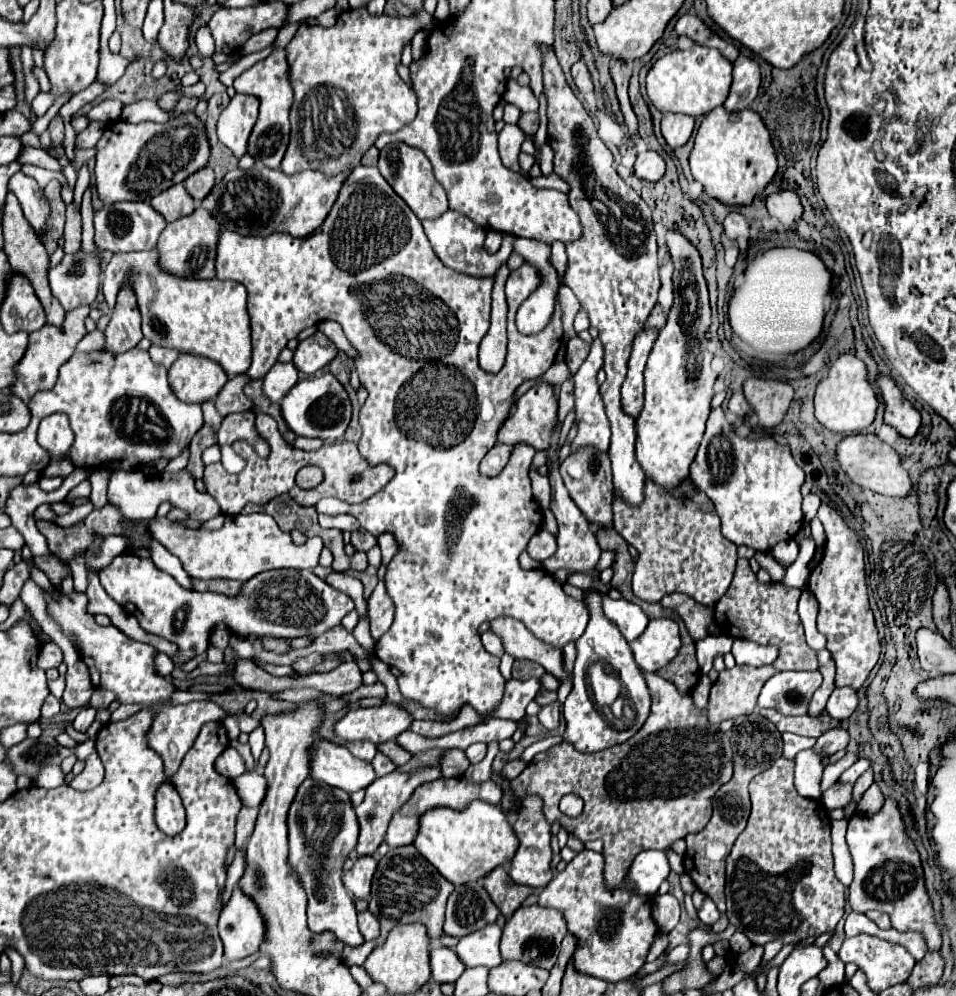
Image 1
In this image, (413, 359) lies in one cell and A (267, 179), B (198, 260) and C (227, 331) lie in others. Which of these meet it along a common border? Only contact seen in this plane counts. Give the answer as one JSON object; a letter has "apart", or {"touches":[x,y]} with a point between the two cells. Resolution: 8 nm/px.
{"A":{"touches":[271,234]},"B":{"touches":[215,254]},"C":{"touches":[248,314]}}

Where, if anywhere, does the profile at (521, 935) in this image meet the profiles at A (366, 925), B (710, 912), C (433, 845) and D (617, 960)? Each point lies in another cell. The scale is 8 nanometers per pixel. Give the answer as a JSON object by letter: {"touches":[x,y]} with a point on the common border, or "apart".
{"A":"apart","B":"apart","C":"apart","D":{"touches":[555,910]}}

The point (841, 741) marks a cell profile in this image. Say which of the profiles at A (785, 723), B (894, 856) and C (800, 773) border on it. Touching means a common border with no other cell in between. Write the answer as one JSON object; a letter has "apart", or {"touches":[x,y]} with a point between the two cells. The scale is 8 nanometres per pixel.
{"A":{"touches":[829,730]},"B":"apart","C":{"touches":[817,753]}}

